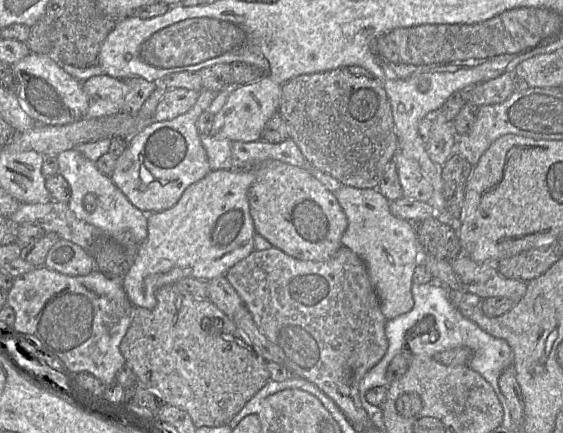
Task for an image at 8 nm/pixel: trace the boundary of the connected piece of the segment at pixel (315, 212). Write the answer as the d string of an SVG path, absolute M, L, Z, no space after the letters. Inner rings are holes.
M268 160L250 170L254 181L248 189L247 198L255 233L269 241L272 247L299 260L324 261L332 257L341 247L341 237L347 228L347 218L333 192L326 189L305 167Z

